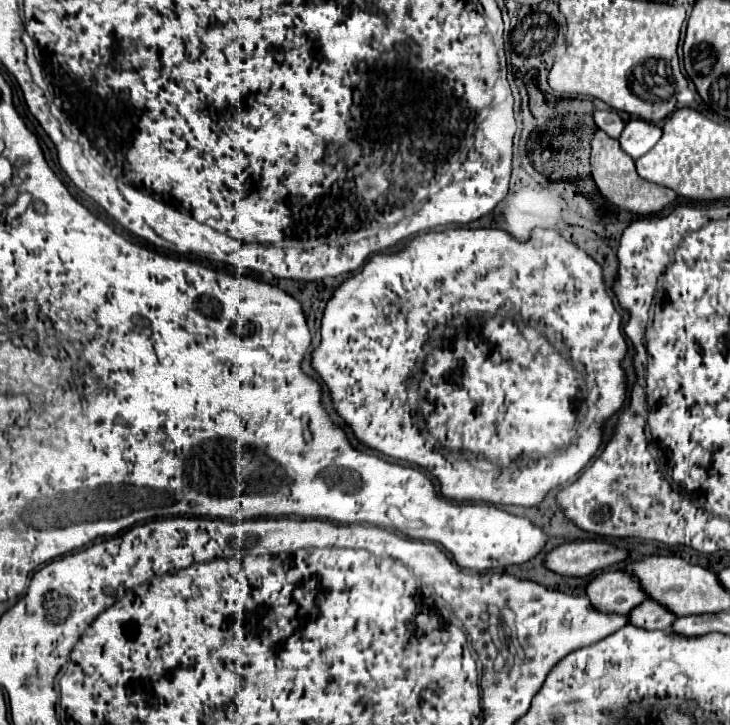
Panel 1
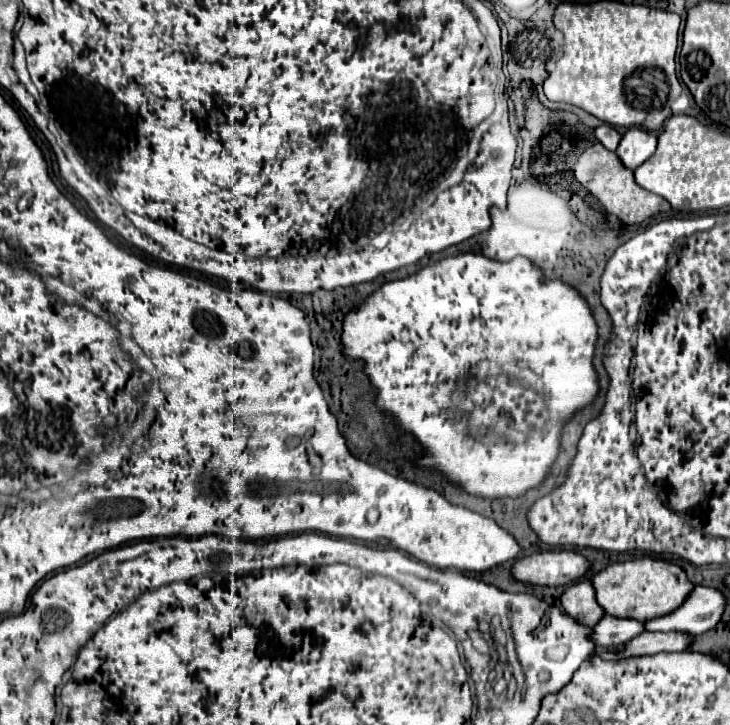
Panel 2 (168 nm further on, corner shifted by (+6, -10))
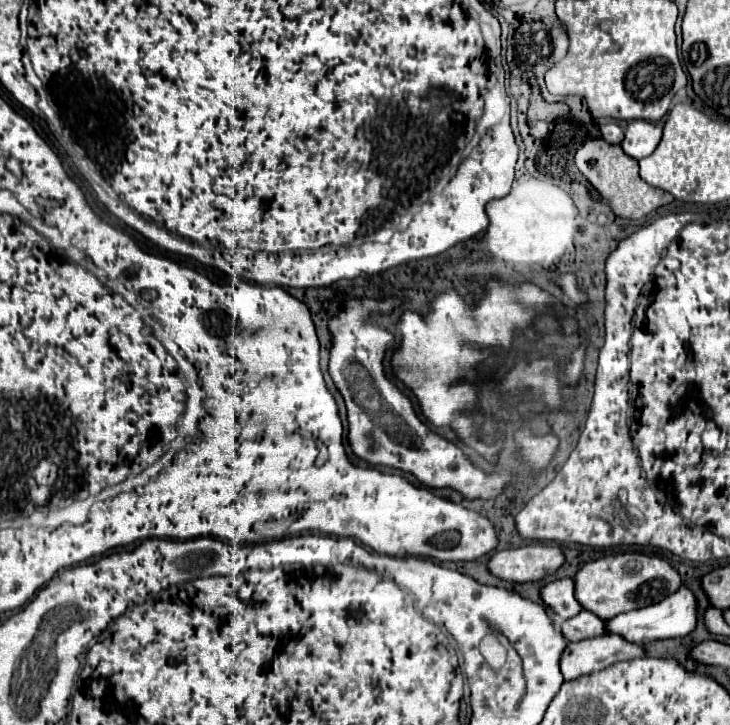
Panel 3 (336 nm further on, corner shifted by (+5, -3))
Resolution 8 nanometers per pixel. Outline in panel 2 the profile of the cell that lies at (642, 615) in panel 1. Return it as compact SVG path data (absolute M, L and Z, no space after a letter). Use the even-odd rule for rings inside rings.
M605 614L601 622L593 626L593 642L601 646L615 646L623 644L635 636L639 636L643 630L643 622L631 620L631 618L615 618Z

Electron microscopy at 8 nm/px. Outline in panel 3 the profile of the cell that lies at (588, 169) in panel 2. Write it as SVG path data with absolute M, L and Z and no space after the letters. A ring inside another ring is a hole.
M590 139L576 151L576 167L600 191L612 211L624 219L640 219L674 199L670 193L642 181L638 175L638 161L628 157L620 145L610 145L602 139Z

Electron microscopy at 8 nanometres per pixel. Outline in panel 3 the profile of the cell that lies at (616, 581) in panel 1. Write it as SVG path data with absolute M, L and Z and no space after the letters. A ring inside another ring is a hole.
M558 579L544 585L542 599L562 621L572 619L582 611L582 605L574 595L574 579Z

